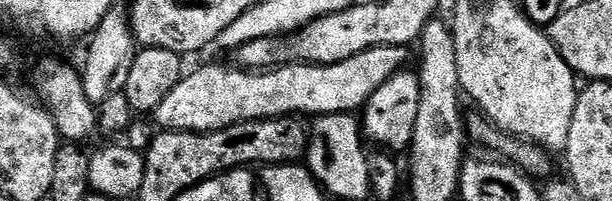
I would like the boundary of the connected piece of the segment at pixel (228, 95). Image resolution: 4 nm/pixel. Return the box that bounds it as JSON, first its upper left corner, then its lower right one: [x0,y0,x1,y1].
[153,46,408,132]

